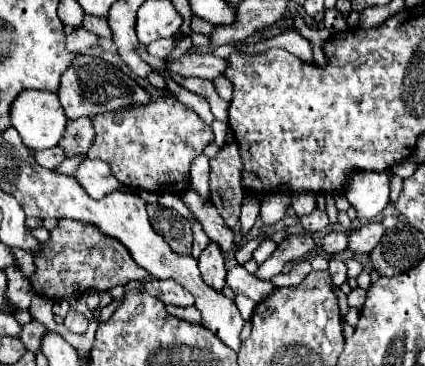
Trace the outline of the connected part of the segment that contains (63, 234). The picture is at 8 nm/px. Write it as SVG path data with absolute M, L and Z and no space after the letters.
M61 219L57 229L51 231L51 241L43 245L41 255L35 257L37 271L29 279L37 295L47 299L63 299L65 295L81 295L83 291L109 291L117 285L127 285L127 281L143 281L149 277L149 271L139 267L125 245L119 239L105 235L101 229L91 223Z

